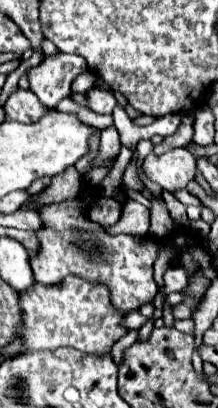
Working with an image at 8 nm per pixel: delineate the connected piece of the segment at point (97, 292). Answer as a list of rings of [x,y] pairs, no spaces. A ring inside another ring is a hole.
[[[68,279],[60,287],[44,287],[34,283],[32,289],[20,295],[20,307],[24,311],[24,329],[20,337],[26,341],[26,349],[56,349],[56,347],[74,347],[84,353],[108,353],[112,345],[126,333],[122,327],[122,317],[108,307],[108,289],[92,283],[84,283],[84,279]]]

